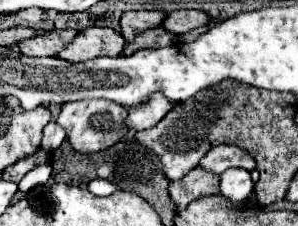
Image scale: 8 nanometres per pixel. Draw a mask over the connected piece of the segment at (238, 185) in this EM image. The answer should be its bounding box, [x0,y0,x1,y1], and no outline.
[221,168,253,202]

